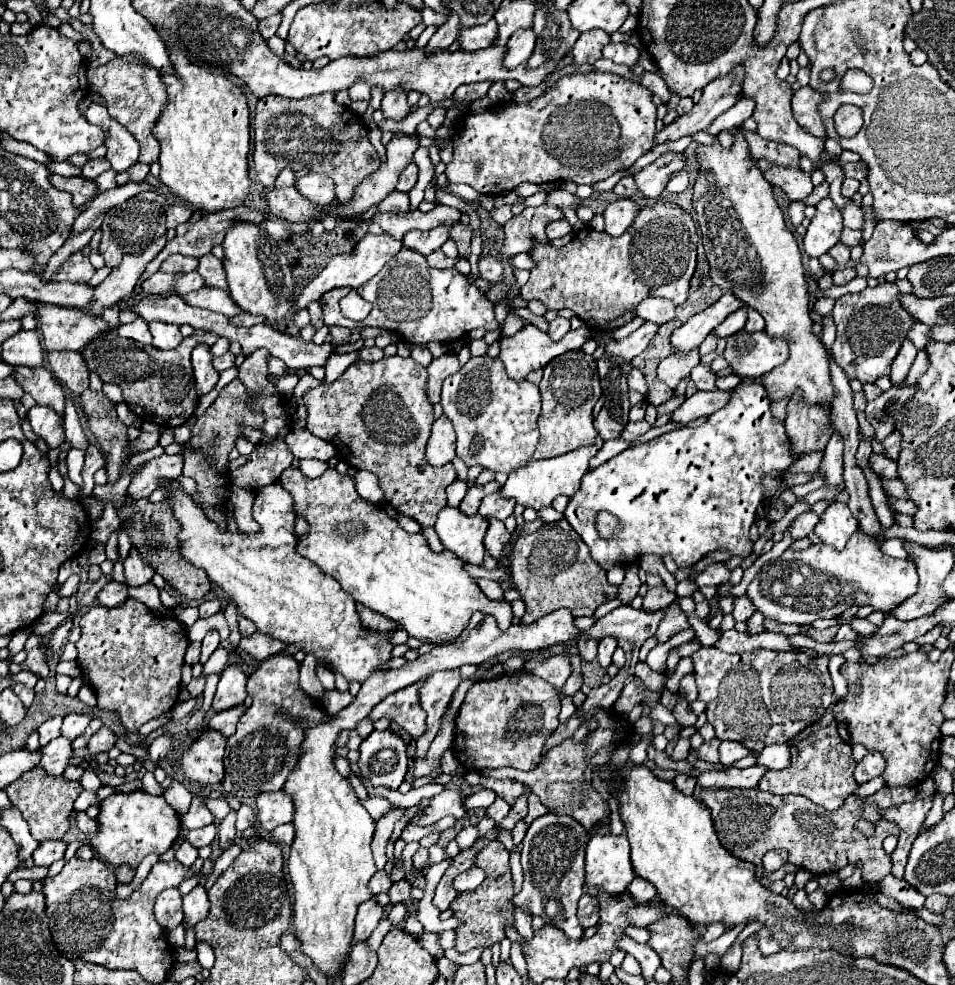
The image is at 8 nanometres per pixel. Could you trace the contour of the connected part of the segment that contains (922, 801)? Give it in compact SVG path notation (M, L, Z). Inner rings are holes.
M916 796L914 802L906 802L906 804L900 804L900 806L890 808L890 810L884 812L884 816L888 820L892 820L900 826L898 846L892 852L892 874L896 878L904 876L904 866L906 866L910 846L912 846L914 838L918 836L918 830L924 824L926 814L928 814L930 808L932 808L932 798Z

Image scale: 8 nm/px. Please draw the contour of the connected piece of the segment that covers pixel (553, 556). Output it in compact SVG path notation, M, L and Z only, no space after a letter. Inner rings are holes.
M566 518L558 522L544 524L532 534L526 534L514 542L510 556L510 576L514 588L520 592L526 602L526 614L520 624L530 624L544 614L550 614L558 608L568 608L572 616L592 616L594 610L616 598L616 586L610 586L606 572L590 560L590 552L582 538L574 532Z

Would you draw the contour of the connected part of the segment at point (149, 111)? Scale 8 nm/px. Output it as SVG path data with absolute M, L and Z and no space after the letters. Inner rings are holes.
M116 58L104 66L88 68L86 78L88 78L90 88L106 100L110 116L116 122L120 122L140 144L140 148L142 148L140 162L142 164L158 162L160 142L156 140L152 128L168 104L168 94L166 94L164 82L158 76L158 72L150 72L150 68L142 68L142 64L138 64L138 60Z

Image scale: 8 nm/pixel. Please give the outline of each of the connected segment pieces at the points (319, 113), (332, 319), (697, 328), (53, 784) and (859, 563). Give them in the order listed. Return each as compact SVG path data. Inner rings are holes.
M334 92L302 100L286 100L282 96L260 98L254 114L254 134L256 174L266 188L272 188L284 168L292 172L306 168L308 172L322 172L334 180L336 200L350 200L352 190L364 176L380 166L380 156L368 138L362 116L338 104Z
M402 248L396 256L392 256L384 264L384 268L378 272L378 276L374 276L372 280L368 280L366 284L356 288L356 292L372 304L370 316L366 316L362 322L348 320L340 312L340 300L348 292L352 292L352 288L332 288L330 292L326 292L322 296L320 306L322 306L324 320L326 320L328 326L346 326L350 330L366 328L366 326L378 326L378 328L386 328L390 332L396 332L402 340L406 340L410 344L420 344L420 346L426 346L432 340L442 342L442 344L456 342L458 338L468 336L468 332L474 330L474 328L484 328L486 332L498 332L500 334L500 324L494 316L494 304L486 298L484 292L478 290L478 286L468 284L466 276L460 274L458 270L454 270L454 268L450 268L450 270L430 268L426 258L420 252L414 252L414 250L408 250L408 248ZM394 268L406 268L406 272L410 272L410 284L414 284L414 292L418 292L418 288L422 288L422 292L430 292L430 312L426 312L426 316L410 316L410 320L394 320L394 316L386 316L386 312L382 312L382 304L378 304L378 284L382 284L382 280L386 280L386 276L390 276L390 272L394 272Z
M726 292L716 304L712 304L706 310L688 318L670 336L672 354L688 354L692 350L696 350L702 344L702 340L708 336L708 332L712 332L728 314L732 314L734 310L738 310L742 306L744 306L742 300L738 300L732 292Z
M32 768L18 780L14 780L14 784L6 788L6 794L10 802L22 812L22 818L28 822L32 836L38 842L44 842L44 840L60 840L64 836L64 832L70 826L70 818L74 816L74 800L80 796L82 790L84 788L80 782L66 782L62 780L62 776L52 778L46 776L40 768Z
M860 530L850 536L842 552L826 544L816 544L798 552L788 548L772 564L764 564L758 578L758 592L756 584L750 586L752 596L756 596L756 600L752 598L752 604L770 620L802 626L812 624L818 618L834 618L850 606L872 606L874 610L892 612L912 596L918 586L914 564L882 554L878 542Z

